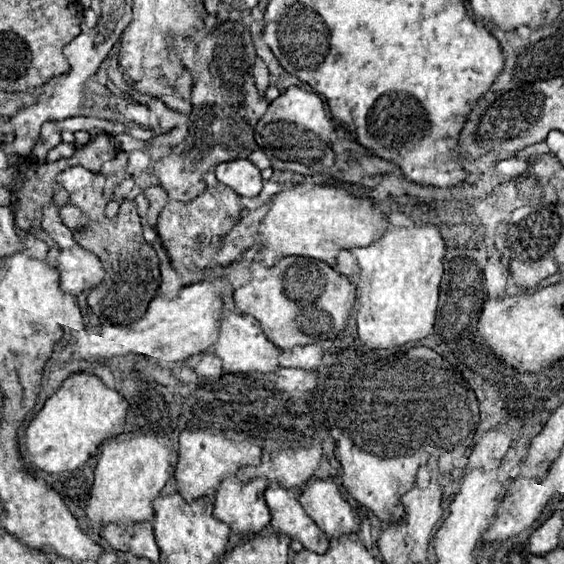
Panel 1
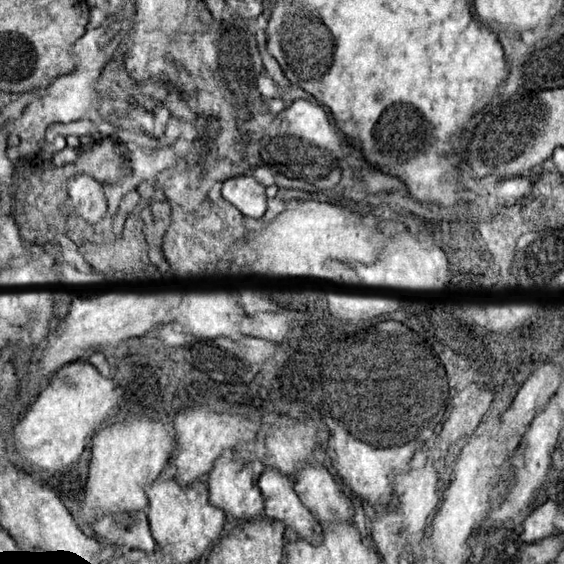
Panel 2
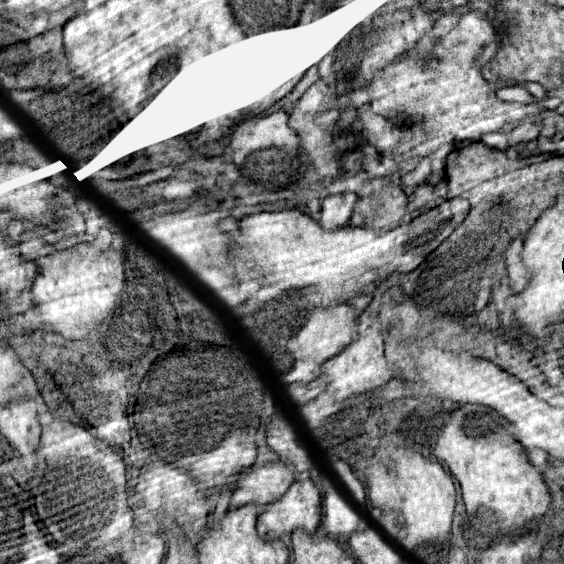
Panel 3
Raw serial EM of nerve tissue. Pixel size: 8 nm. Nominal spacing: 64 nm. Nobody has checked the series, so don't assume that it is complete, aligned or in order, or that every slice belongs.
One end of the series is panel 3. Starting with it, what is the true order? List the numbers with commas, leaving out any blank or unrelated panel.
3, 2, 1

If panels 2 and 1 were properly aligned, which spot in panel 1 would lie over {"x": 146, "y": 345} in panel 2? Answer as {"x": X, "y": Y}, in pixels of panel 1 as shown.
{"x": 152, "y": 363}

